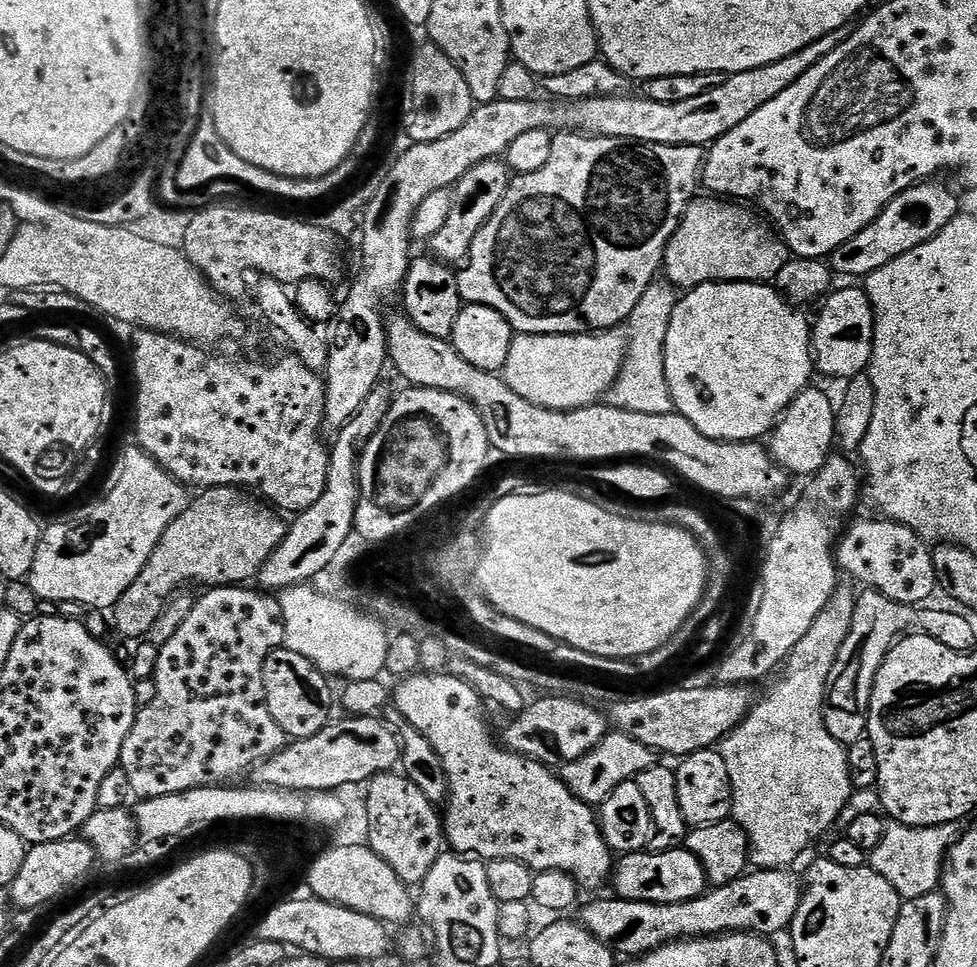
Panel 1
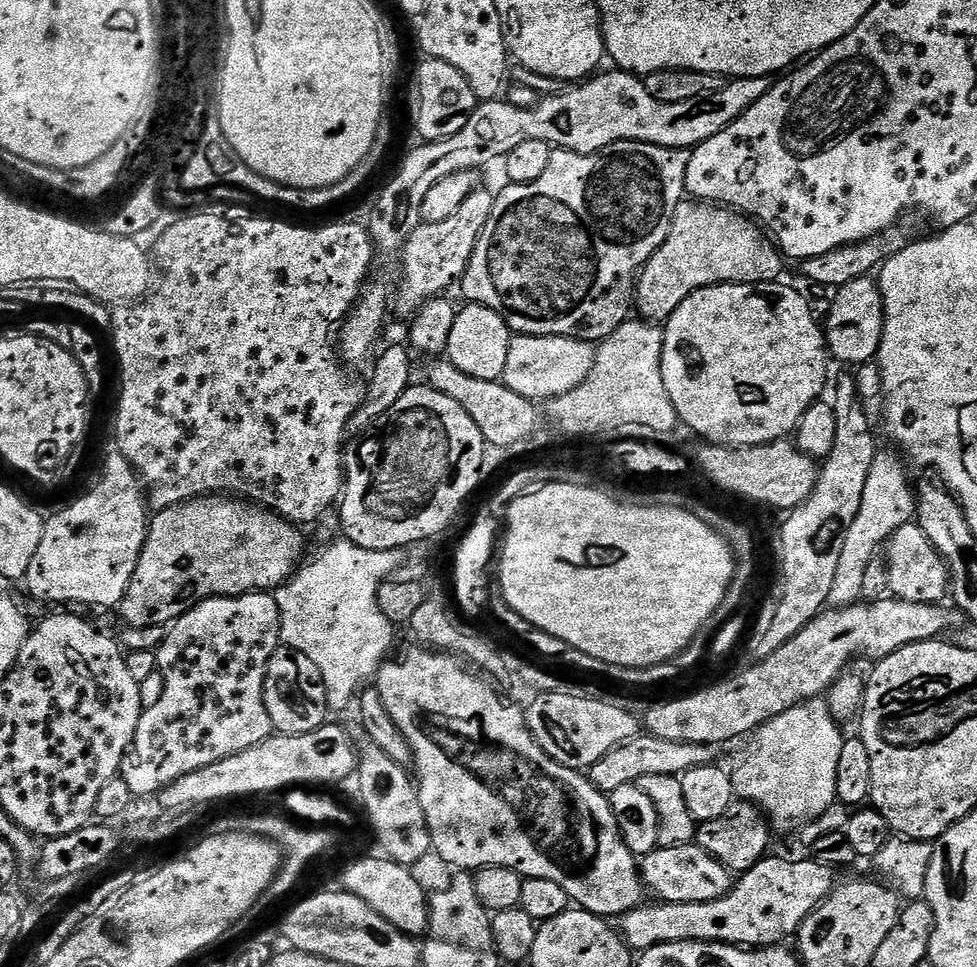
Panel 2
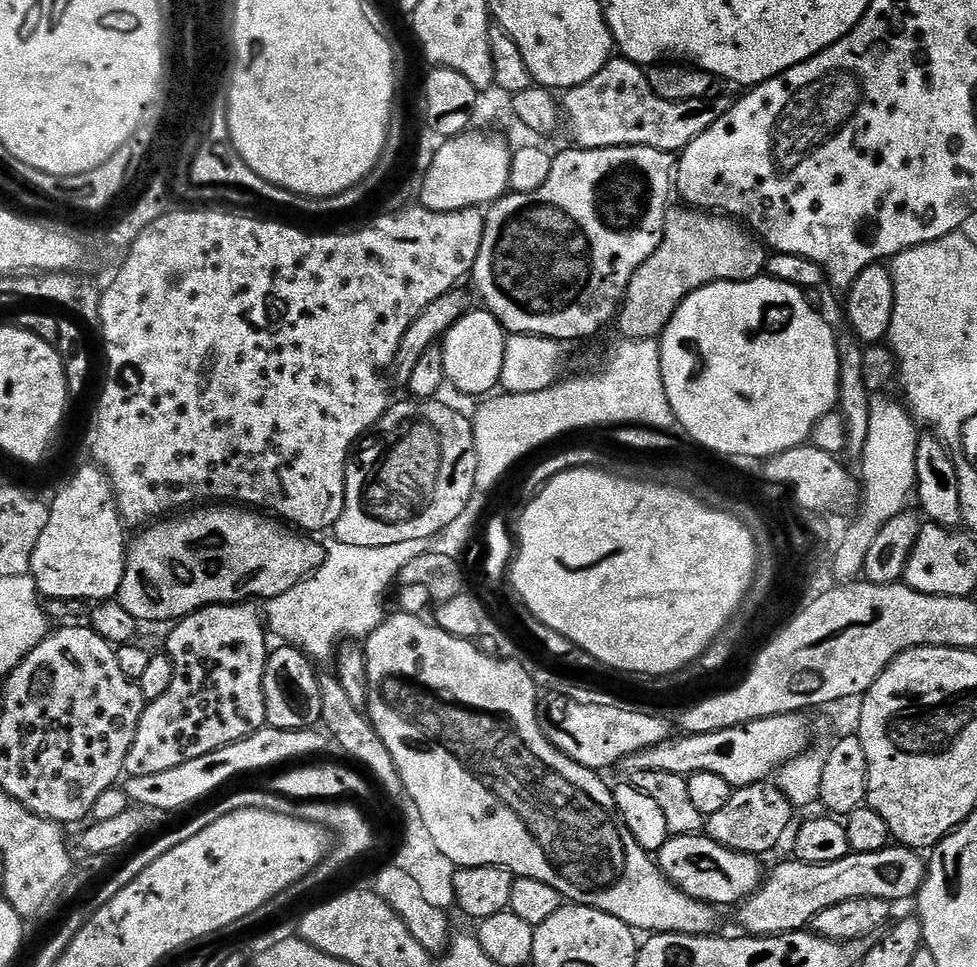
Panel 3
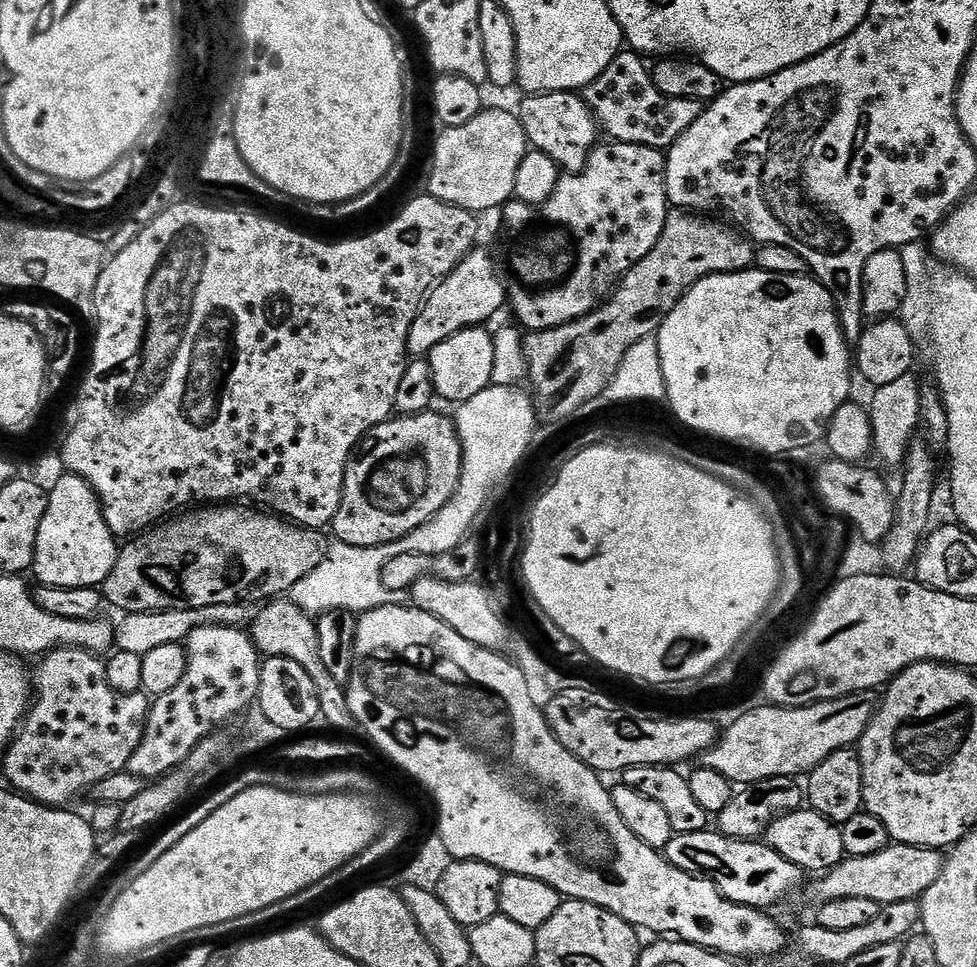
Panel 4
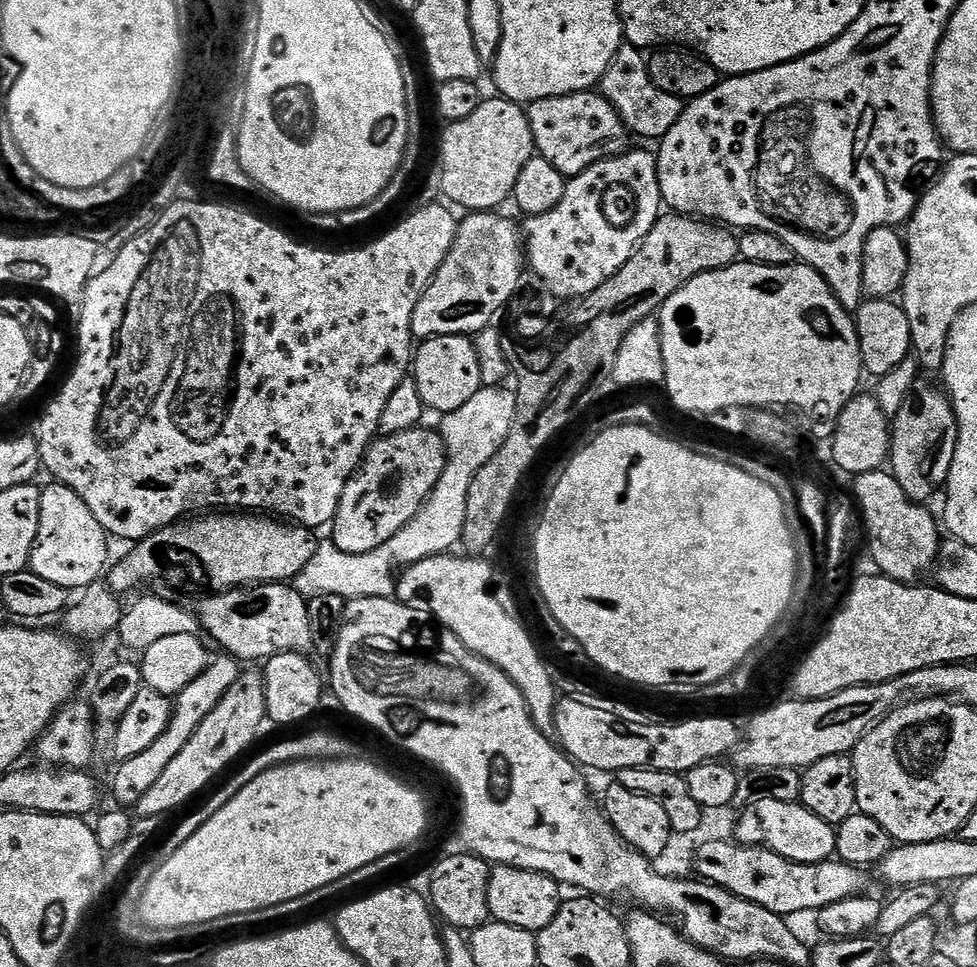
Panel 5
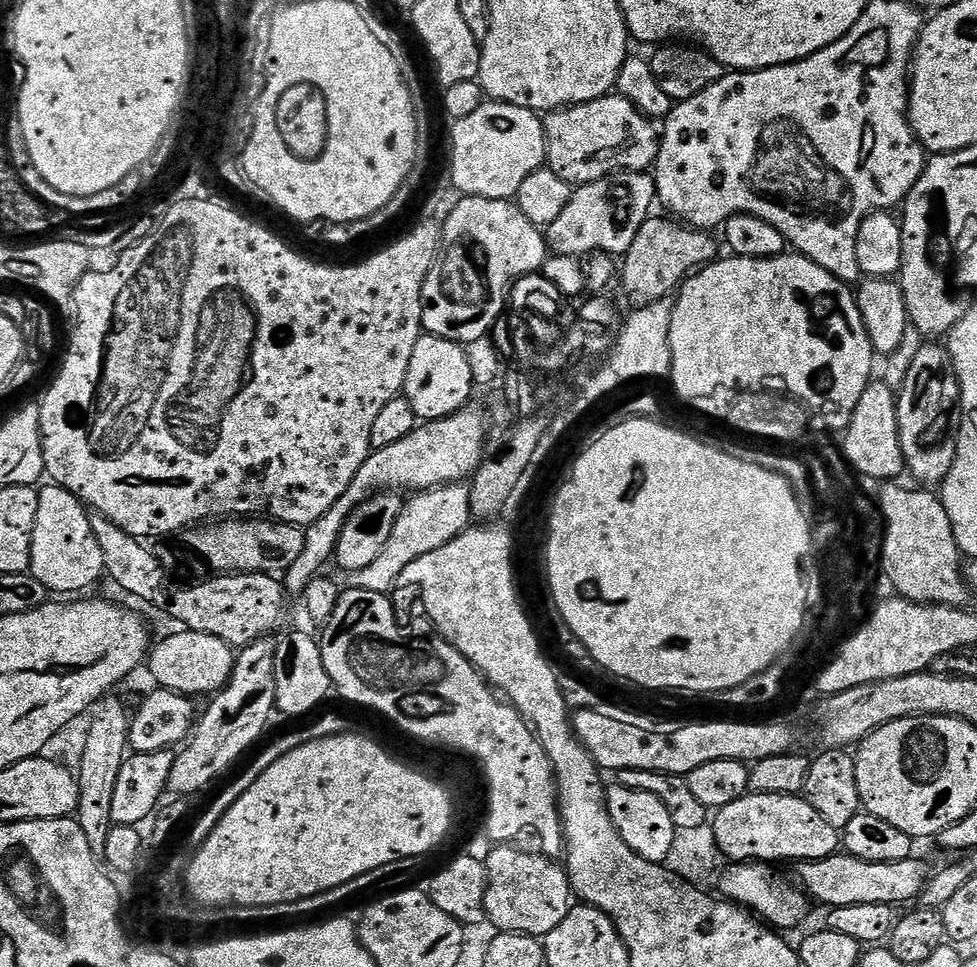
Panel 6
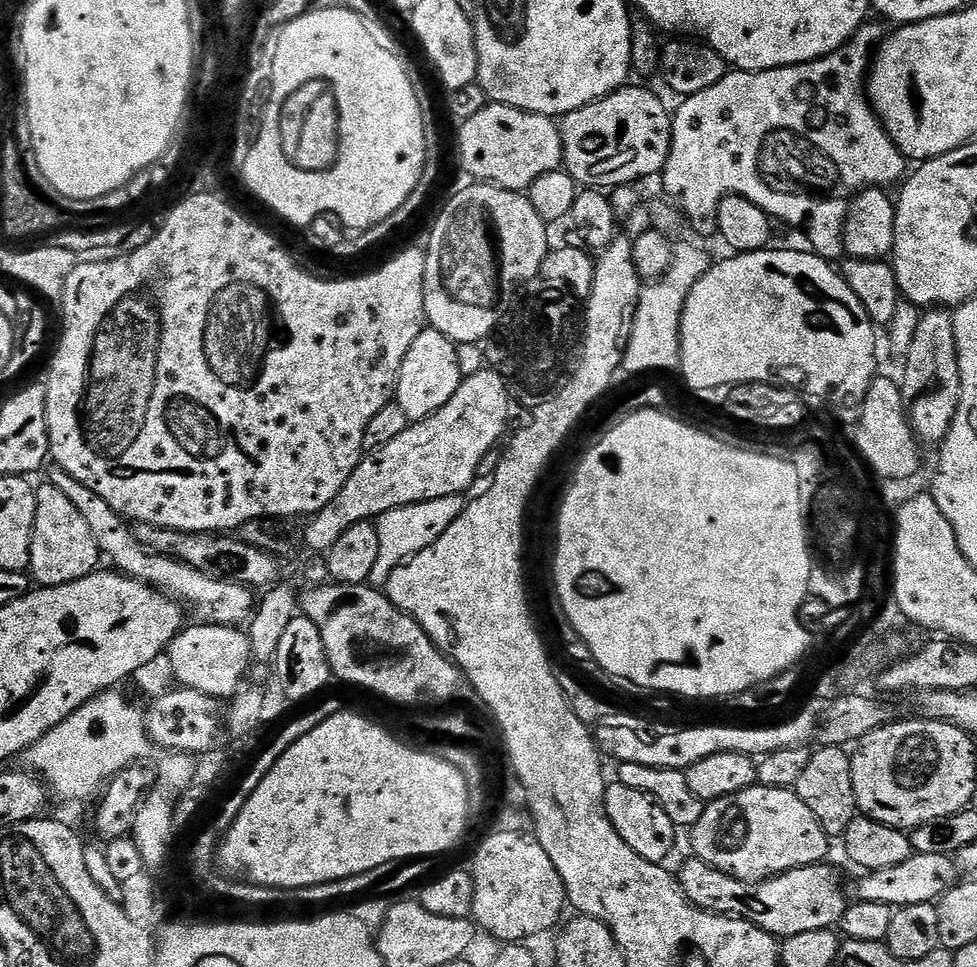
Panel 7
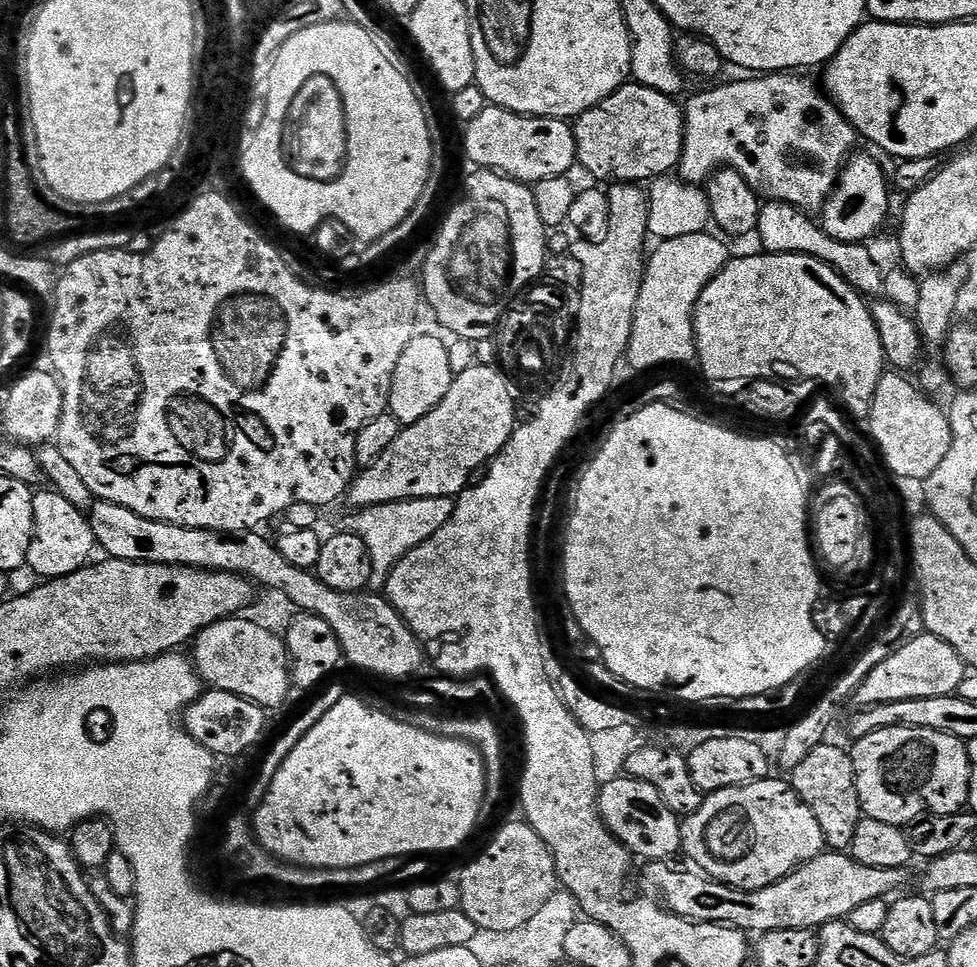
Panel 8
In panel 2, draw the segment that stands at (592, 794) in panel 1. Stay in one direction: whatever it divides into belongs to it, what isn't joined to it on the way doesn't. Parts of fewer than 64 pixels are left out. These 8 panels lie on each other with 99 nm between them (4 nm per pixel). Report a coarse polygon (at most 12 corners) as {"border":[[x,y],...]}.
{"border":[[641,734],[598,758],[610,794],[650,774],[681,777],[713,763],[710,744]]}

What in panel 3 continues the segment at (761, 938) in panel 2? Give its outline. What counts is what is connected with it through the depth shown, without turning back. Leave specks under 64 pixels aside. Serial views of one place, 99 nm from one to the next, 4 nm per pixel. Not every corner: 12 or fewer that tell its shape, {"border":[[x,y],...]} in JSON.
{"border":[[849,851],[769,871],[741,929],[781,936],[842,902],[911,901],[919,851]]}

